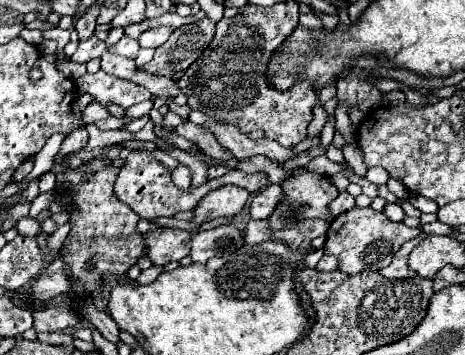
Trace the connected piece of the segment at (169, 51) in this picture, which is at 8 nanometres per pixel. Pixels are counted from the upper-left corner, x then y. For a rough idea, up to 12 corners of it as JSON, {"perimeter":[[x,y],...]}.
{"perimeter":[[214,23],[184,25],[138,71],[172,77],[208,47]]}

